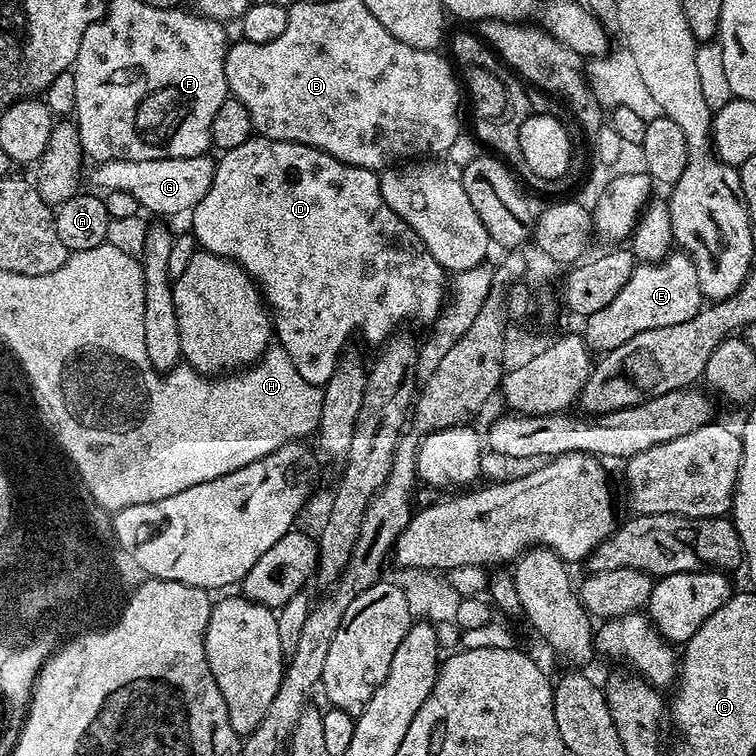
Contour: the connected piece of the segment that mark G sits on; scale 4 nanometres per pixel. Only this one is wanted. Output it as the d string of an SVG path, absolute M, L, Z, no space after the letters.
M205 154L195 156L194 158L162 158L161 160L106 160L95 165L96 168L96 184L105 193L109 192L129 192L137 202L141 209L157 212L157 217L168 218L164 216L176 216L179 212L184 214L191 213L193 208L198 206L198 202L202 202L202 198L206 198L206 190L210 190L210 186L214 182L214 174L216 173L216 160L211 155Z

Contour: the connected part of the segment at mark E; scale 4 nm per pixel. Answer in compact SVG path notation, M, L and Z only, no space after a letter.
M673 250L656 264L637 263L634 274L630 274L630 282L622 286L614 302L610 302L610 306L602 306L598 314L590 314L583 321L584 342L593 353L609 352L634 338L634 334L642 334L642 330L690 322L690 318L699 314L705 300L698 282L698 270L694 270L691 256L687 256L683 250Z

